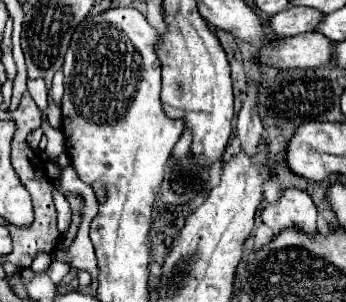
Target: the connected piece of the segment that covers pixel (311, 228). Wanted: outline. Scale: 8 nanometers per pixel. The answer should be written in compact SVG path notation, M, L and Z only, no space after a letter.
M288 188L278 202L262 210L262 222L278 236L286 228L296 228L304 234L316 234L316 206L312 198L296 188Z

